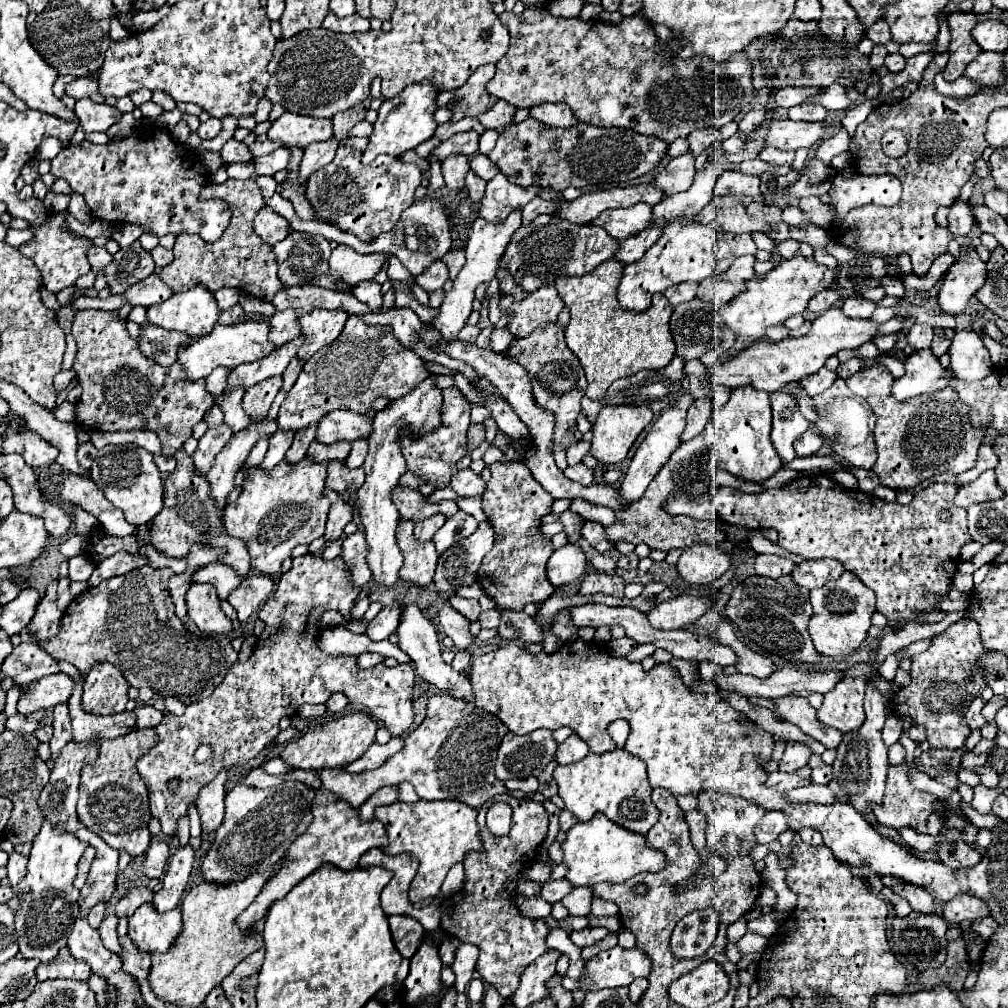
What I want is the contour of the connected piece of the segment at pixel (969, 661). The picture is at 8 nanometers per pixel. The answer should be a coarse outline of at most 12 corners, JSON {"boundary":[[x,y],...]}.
{"boundary":[[964,617],[912,657],[890,705],[960,749],[986,689],[980,627]]}

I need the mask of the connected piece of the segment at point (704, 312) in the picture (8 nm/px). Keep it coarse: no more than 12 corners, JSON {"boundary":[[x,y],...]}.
{"boundary":[[692,299],[670,321],[676,355],[700,359],[726,339],[714,305]]}

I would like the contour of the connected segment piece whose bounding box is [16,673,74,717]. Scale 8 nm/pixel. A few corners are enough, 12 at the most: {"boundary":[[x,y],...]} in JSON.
{"boundary":[[66,673],[28,685],[16,709],[28,717],[68,701],[74,679]]}

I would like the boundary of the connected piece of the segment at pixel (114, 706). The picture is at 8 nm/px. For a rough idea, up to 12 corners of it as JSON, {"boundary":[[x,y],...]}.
{"boundary":[[112,663],[84,679],[82,707],[94,715],[126,709],[128,681]]}

